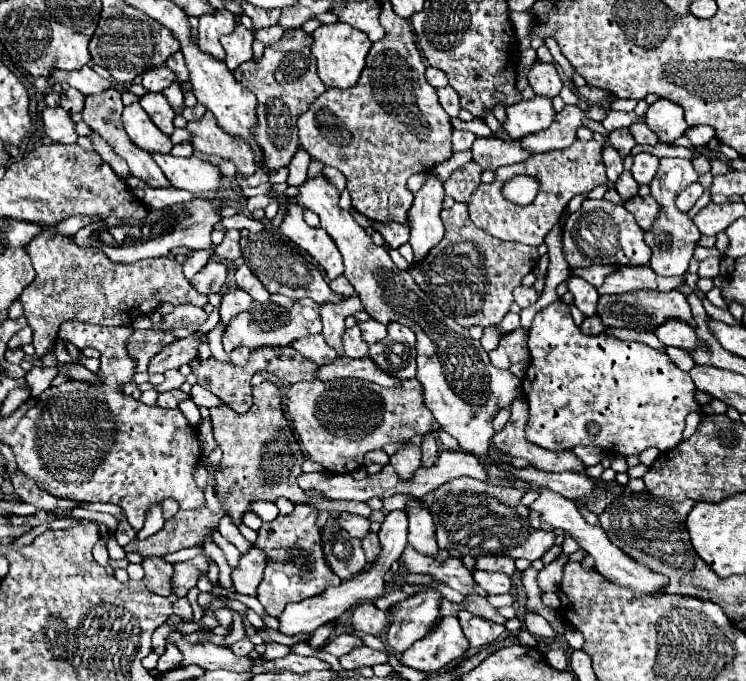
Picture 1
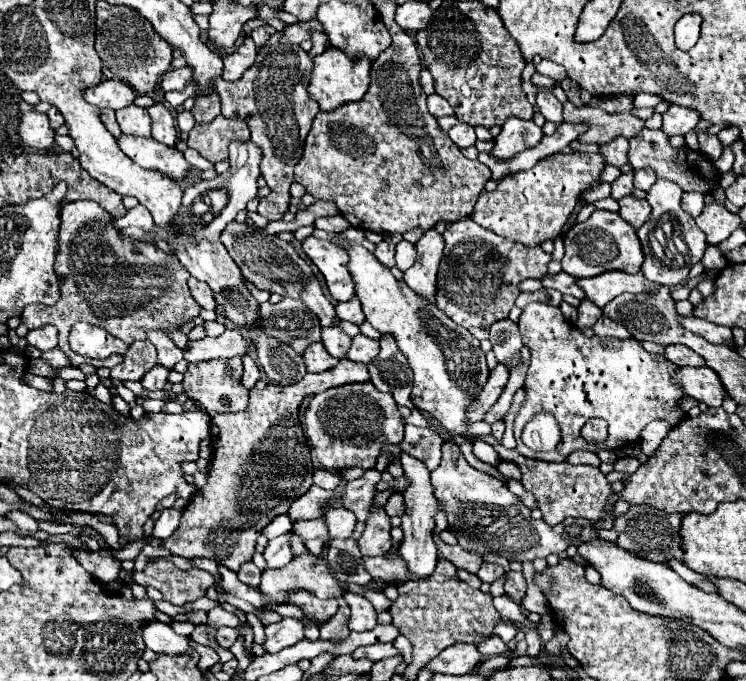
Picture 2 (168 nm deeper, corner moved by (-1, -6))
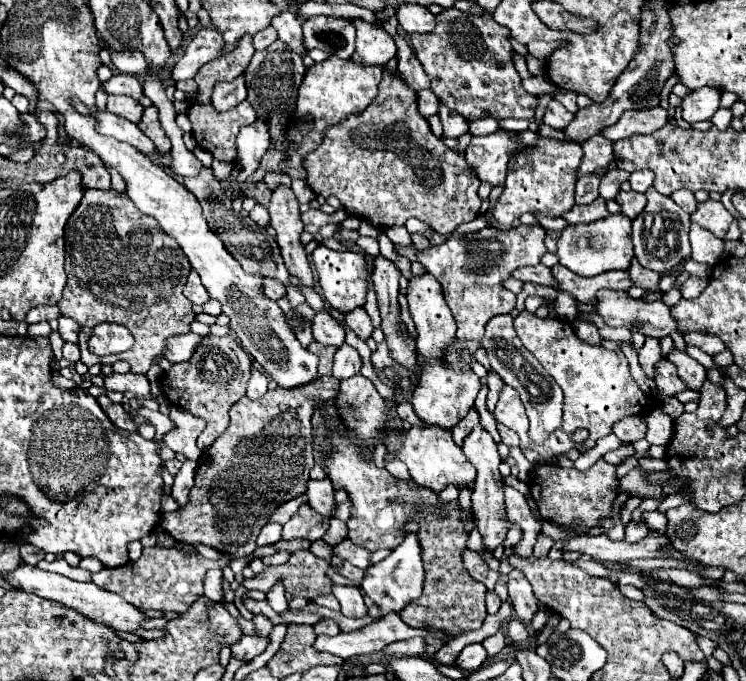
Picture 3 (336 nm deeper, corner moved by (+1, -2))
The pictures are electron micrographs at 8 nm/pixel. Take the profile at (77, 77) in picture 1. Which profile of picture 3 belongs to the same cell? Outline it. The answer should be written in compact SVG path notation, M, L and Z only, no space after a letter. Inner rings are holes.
M113 74L105 84L103 90L107 94L123 94L123 96L131 96L135 100L139 100L143 96L143 84L131 76L131 74Z

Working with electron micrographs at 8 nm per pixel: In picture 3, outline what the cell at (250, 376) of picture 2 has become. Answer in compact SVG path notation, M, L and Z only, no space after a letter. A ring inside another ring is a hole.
M253 368L249 384L247 384L247 396L249 398L261 398L267 392L267 384L269 384L267 376L259 368Z

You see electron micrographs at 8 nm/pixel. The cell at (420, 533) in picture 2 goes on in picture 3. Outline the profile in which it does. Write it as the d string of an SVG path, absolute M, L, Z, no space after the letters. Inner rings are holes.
M409 532L405 540L381 562L369 566L365 570L365 580L361 582L361 590L381 608L383 614L399 612L405 604L421 596L423 588L423 560L421 560L421 544L415 532Z

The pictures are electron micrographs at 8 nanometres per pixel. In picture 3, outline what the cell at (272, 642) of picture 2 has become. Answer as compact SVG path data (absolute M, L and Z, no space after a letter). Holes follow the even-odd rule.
M241 636L241 640L231 646L231 650L239 660L247 662L259 656L261 652L265 652L267 644L269 644L269 638L263 638L263 636Z

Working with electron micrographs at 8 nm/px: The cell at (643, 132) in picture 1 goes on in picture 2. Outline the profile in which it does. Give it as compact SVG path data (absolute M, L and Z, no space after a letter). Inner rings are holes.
M643 128L643 132L639 132L639 136L633 136L629 140L629 164L633 166L633 170L653 168L657 178L665 178L665 180L679 184L683 192L695 190L701 194L709 194L719 186L719 180L721 180L717 168L713 166L713 162L705 154L701 154L699 150L691 150L689 146L673 148L663 130Z

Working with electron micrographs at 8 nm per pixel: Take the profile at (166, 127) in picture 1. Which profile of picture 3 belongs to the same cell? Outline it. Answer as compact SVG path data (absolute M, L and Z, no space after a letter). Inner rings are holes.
M149 106L143 112L139 128L155 142L155 146L157 146L159 152L169 152L171 150L171 142L169 142L165 130L161 128L161 122L159 122L159 110L157 110L157 106Z

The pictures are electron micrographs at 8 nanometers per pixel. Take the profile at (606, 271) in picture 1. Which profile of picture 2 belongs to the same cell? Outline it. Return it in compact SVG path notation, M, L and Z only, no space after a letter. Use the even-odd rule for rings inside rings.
M559 272L559 274L555 274L555 276L545 274L545 276L541 278L541 284L543 284L545 288L555 288L555 290L559 290L561 294L571 294L571 296L583 300L583 290L577 286L575 278L569 276L567 272Z

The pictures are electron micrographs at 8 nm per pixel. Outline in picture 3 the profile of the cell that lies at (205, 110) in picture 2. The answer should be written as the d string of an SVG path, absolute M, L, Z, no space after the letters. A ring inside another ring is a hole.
M239 76L233 82L217 82L213 88L213 96L209 104L217 112L227 112L241 104L247 98L247 88L245 88L245 78Z

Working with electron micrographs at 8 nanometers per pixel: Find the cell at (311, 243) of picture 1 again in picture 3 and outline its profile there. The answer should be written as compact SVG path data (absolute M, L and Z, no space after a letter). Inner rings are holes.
M319 244L313 252L311 252L315 270L317 270L317 278L319 278L319 286L323 290L323 298L327 300L327 304L339 312L349 312L357 306L365 304L365 292L367 292L367 262L361 254L355 252L337 252L331 250L323 244Z

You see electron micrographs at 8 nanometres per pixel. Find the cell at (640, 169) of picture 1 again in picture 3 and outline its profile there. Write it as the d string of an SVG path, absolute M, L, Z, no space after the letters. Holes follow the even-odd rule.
M637 170L637 172L631 174L629 184L635 192L645 192L653 184L653 180L655 180L655 176L653 176L651 170Z

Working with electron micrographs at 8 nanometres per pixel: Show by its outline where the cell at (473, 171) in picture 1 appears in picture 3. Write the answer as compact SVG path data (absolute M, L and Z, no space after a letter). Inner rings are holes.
M383 68L383 80L379 82L377 98L361 112L343 118L339 124L327 126L323 142L315 152L303 158L303 168L307 172L307 184L315 194L325 198L335 196L343 204L345 212L371 222L377 228L403 226L407 218L419 218L427 222L439 234L451 234L459 224L471 222L481 208L477 196L479 178L467 164L465 156L447 148L443 138L435 136L429 122L421 116L417 106L417 92L407 86L399 72L389 72Z

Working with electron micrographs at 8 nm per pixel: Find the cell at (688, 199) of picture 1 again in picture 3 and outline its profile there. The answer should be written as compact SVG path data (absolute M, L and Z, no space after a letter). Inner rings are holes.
M677 190L677 192L671 194L671 198L673 198L685 212L689 212L689 214L695 212L695 204L697 204L697 200L695 200L693 192L689 192L689 190Z

